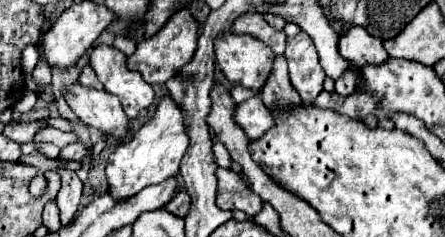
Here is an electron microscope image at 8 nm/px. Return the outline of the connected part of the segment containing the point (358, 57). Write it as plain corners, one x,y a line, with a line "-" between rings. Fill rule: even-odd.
351,28
349,32
345,32
341,36
339,50
341,56
345,56
357,68
363,68
365,64
379,66
389,58
383,48
383,42
379,38
373,38
365,28

